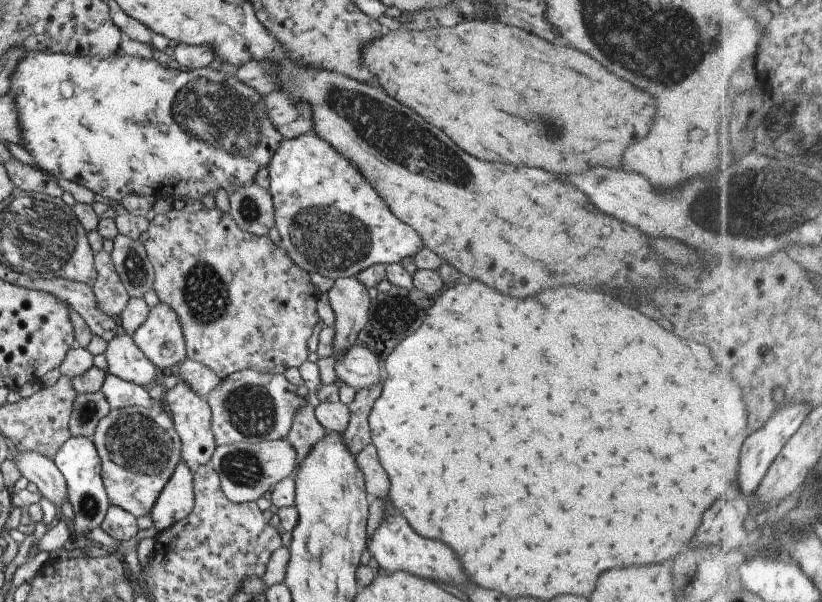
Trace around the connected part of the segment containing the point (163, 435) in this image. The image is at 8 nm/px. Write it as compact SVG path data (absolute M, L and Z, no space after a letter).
M165 407L111 409L97 422L91 442L99 456L101 482L108 504L125 510L136 520L148 515L180 462L180 439Z

